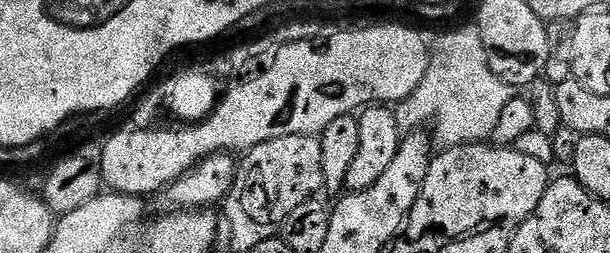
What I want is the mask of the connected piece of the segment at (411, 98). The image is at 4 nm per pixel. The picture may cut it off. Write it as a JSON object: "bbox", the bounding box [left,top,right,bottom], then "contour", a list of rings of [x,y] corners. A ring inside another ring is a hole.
{"bbox":[395,23,513,150],"contour":[[[471,23],[451,31],[440,37],[430,55],[425,79],[417,91],[398,102],[395,109],[400,126],[415,131],[435,121],[429,132],[440,150],[486,142],[497,127],[497,119],[501,119],[501,111],[505,111],[505,103],[511,101],[513,89],[491,69],[480,31]]]}

